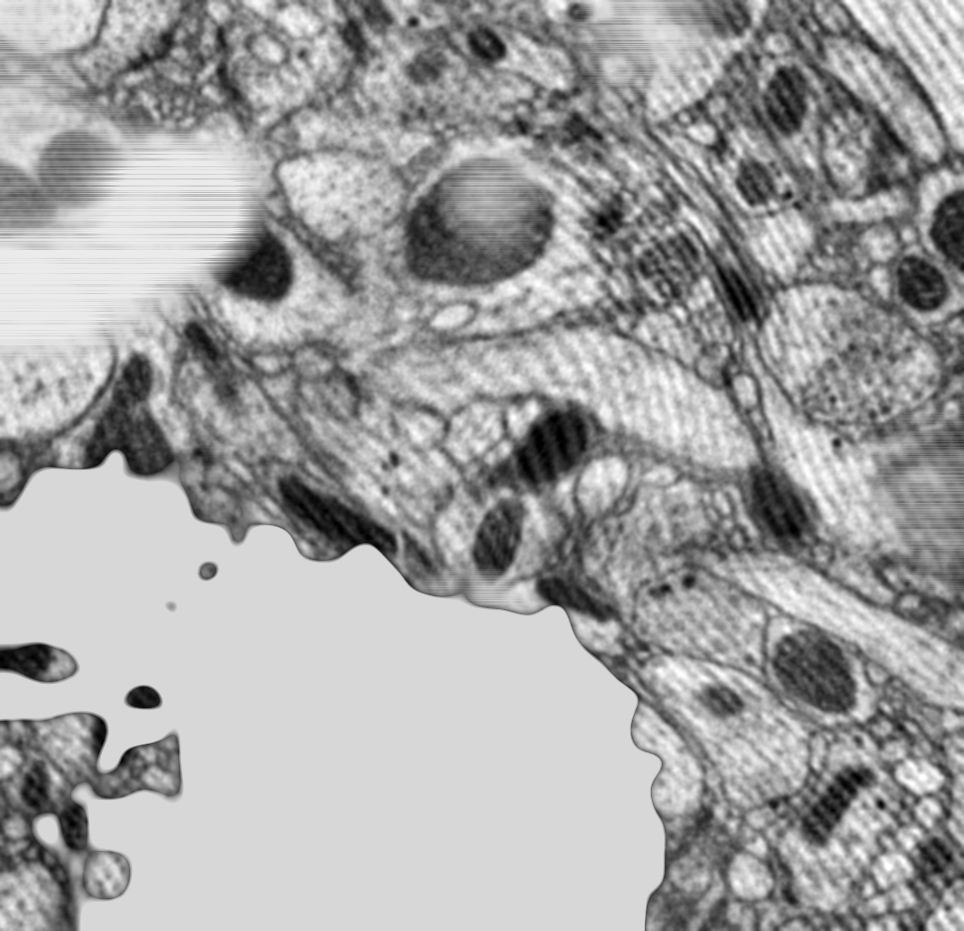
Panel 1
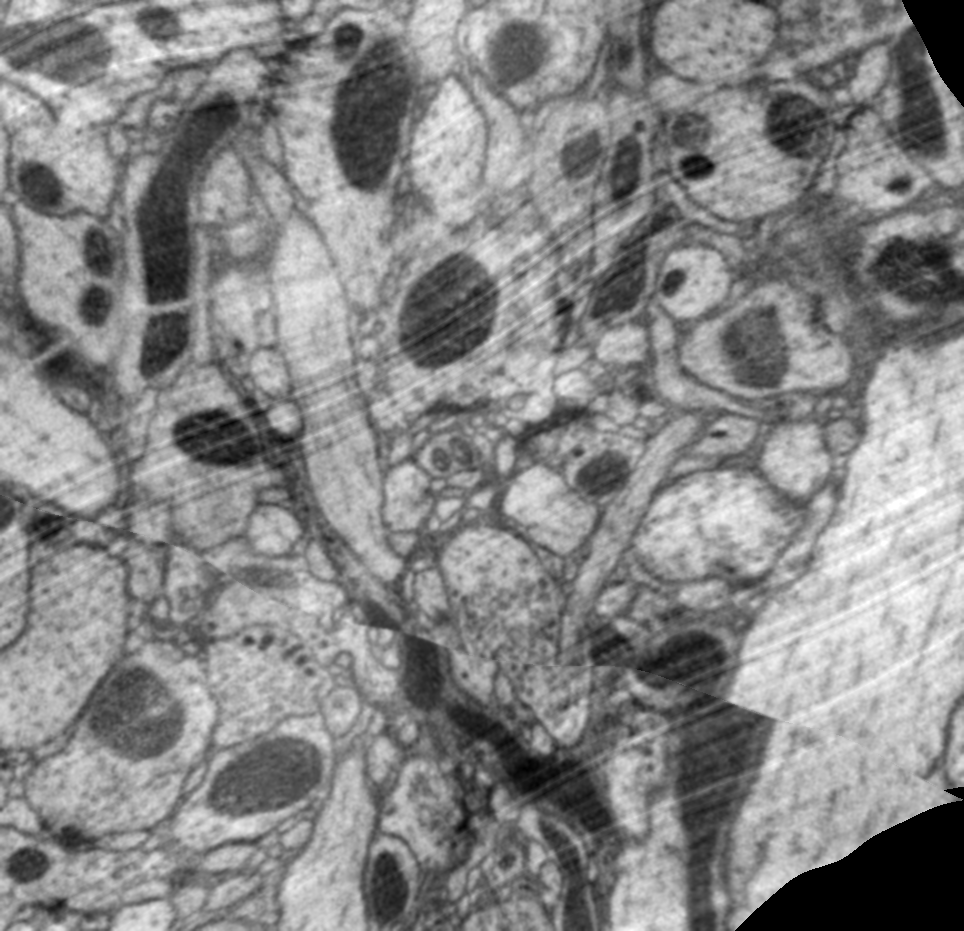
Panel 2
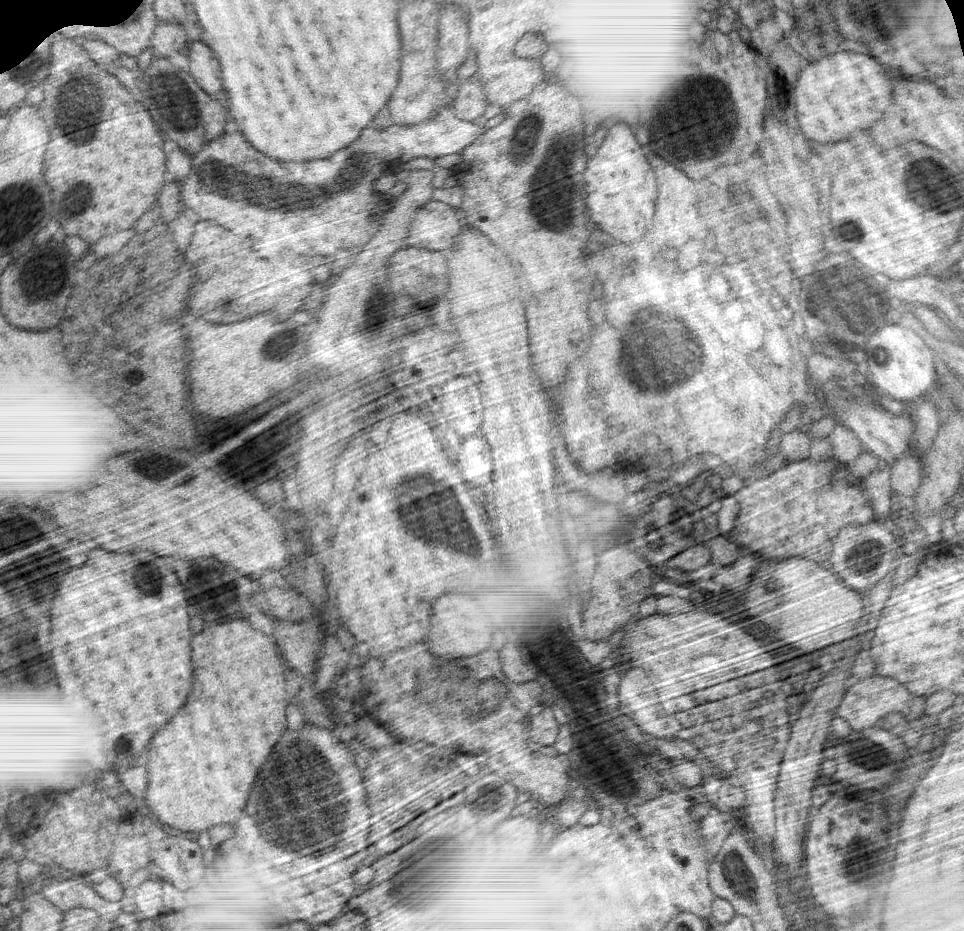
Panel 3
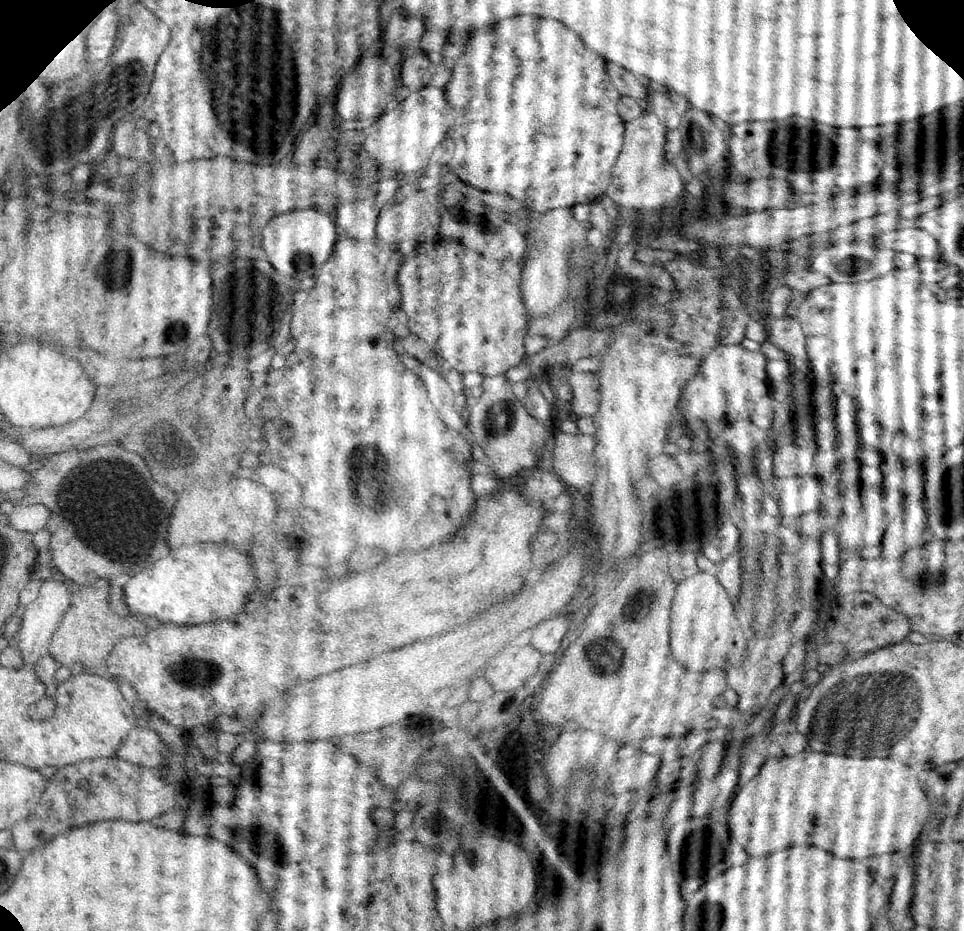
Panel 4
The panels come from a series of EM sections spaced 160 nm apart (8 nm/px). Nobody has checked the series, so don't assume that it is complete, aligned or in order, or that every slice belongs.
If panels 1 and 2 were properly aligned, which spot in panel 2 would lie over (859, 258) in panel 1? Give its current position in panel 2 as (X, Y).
(594, 574)

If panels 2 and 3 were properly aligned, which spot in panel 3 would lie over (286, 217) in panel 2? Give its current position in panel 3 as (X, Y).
(475, 265)

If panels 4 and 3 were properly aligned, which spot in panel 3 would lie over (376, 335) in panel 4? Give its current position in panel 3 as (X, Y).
(793, 411)

